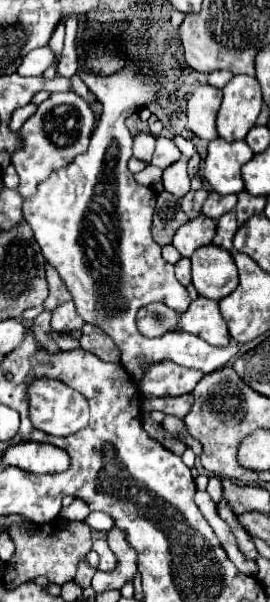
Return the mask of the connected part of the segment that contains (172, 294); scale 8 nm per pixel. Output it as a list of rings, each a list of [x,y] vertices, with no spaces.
[[[135,62],[111,76],[95,76],[85,70],[79,72],[81,80],[89,86],[89,90],[103,104],[103,114],[97,122],[97,128],[93,130],[91,146],[85,154],[79,154],[71,164],[55,170],[45,182],[37,186],[37,194],[23,202],[23,218],[33,228],[35,240],[41,246],[43,256],[63,278],[67,290],[73,296],[79,316],[87,324],[93,324],[101,328],[107,336],[111,336],[115,346],[121,350],[121,364],[133,376],[133,380],[141,380],[145,374],[145,368],[161,360],[171,360],[179,366],[197,368],[209,374],[229,364],[231,358],[237,356],[241,348],[241,344],[235,340],[231,340],[229,346],[217,348],[217,346],[203,342],[201,338],[195,338],[193,334],[183,334],[181,330],[171,330],[159,338],[147,338],[137,330],[137,310],[141,306],[147,306],[151,302],[163,302],[181,314],[191,304],[191,298],[185,286],[181,286],[179,280],[175,278],[173,264],[161,258],[161,246],[155,244],[155,240],[151,238],[155,190],[149,186],[137,184],[133,180],[133,174],[127,168],[127,160],[133,154],[131,152],[133,136],[125,126],[125,118],[159,100],[159,86],[147,80],[149,70],[151,70],[149,62]]]

